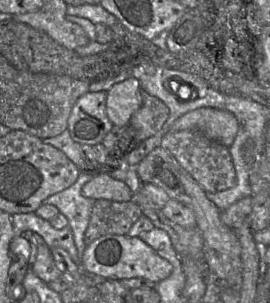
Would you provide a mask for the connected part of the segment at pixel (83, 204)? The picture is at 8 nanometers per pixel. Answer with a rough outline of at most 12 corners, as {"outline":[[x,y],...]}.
{"outline":[[83,168],[74,184],[50,195],[68,219],[80,260],[87,247],[85,232],[96,199],[82,187],[95,175]]}

